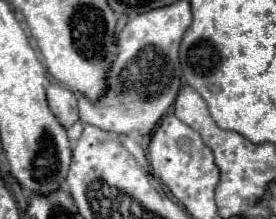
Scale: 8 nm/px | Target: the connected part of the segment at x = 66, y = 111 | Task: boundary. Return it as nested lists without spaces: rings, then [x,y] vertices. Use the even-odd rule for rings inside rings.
[[[52,83],[46,91],[46,97],[48,97],[50,111],[68,129],[78,119],[78,97],[76,97],[76,93],[64,85]]]

